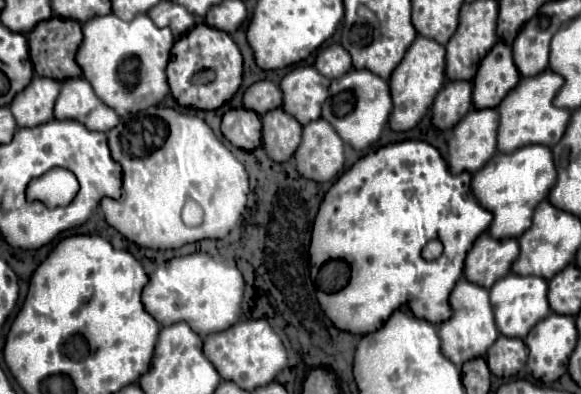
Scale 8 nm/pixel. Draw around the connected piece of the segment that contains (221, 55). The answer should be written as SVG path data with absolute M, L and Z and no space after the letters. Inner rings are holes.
M199 23L189 33L181 35L175 45L167 65L167 79L173 97L183 107L193 107L201 111L219 109L225 101L229 101L239 85L243 75L243 59L227 33L219 29L209 29L209 25Z

